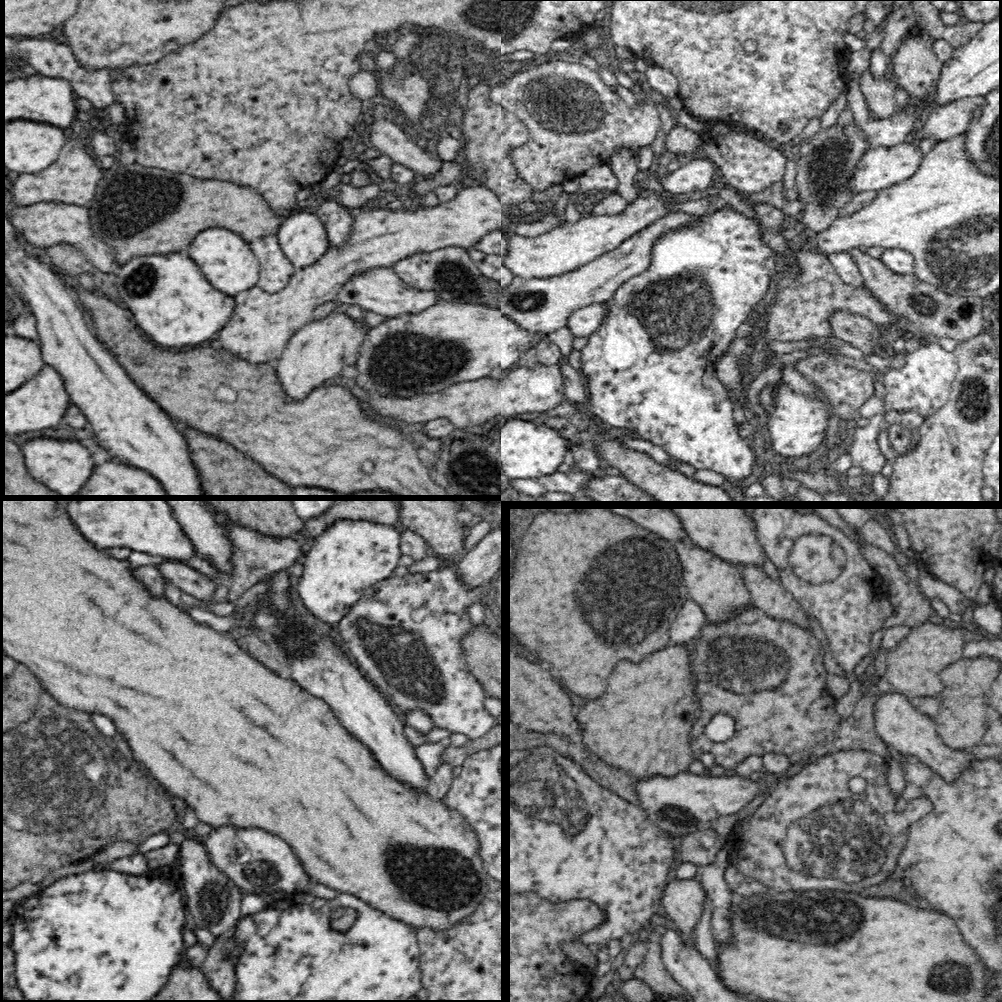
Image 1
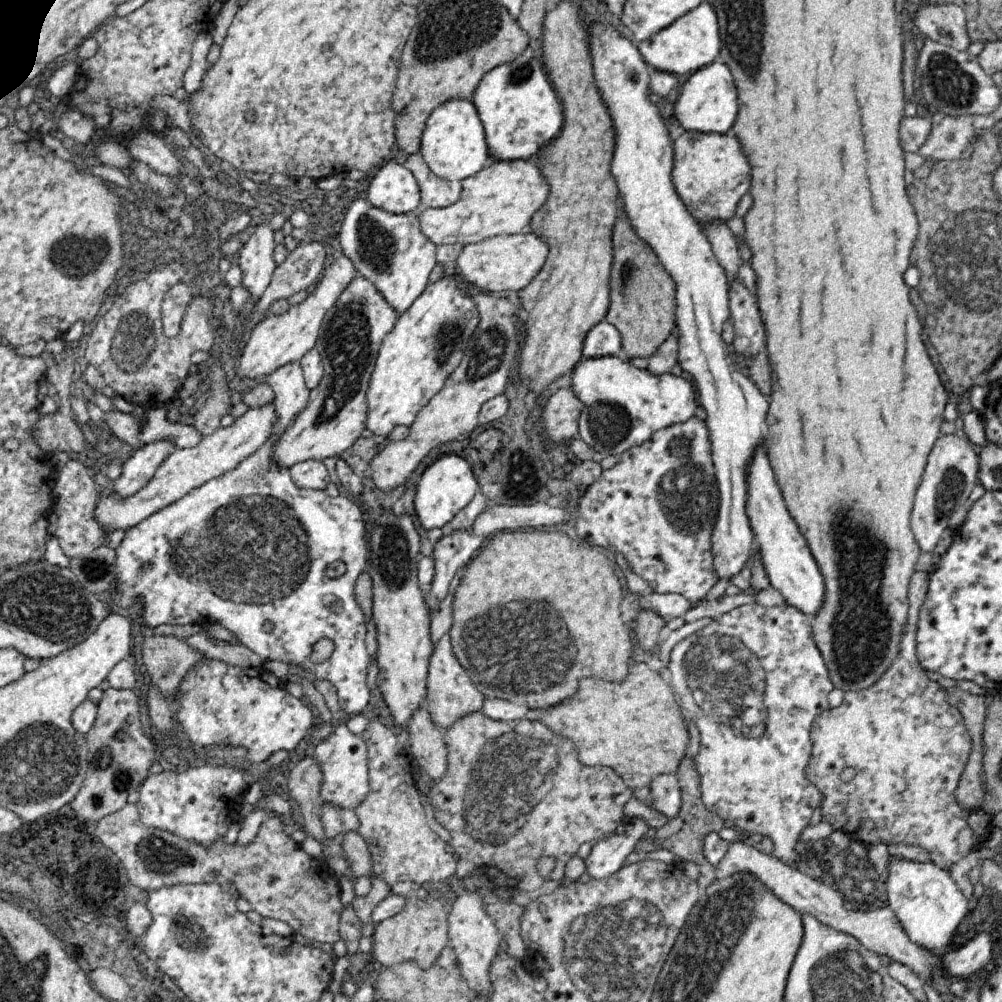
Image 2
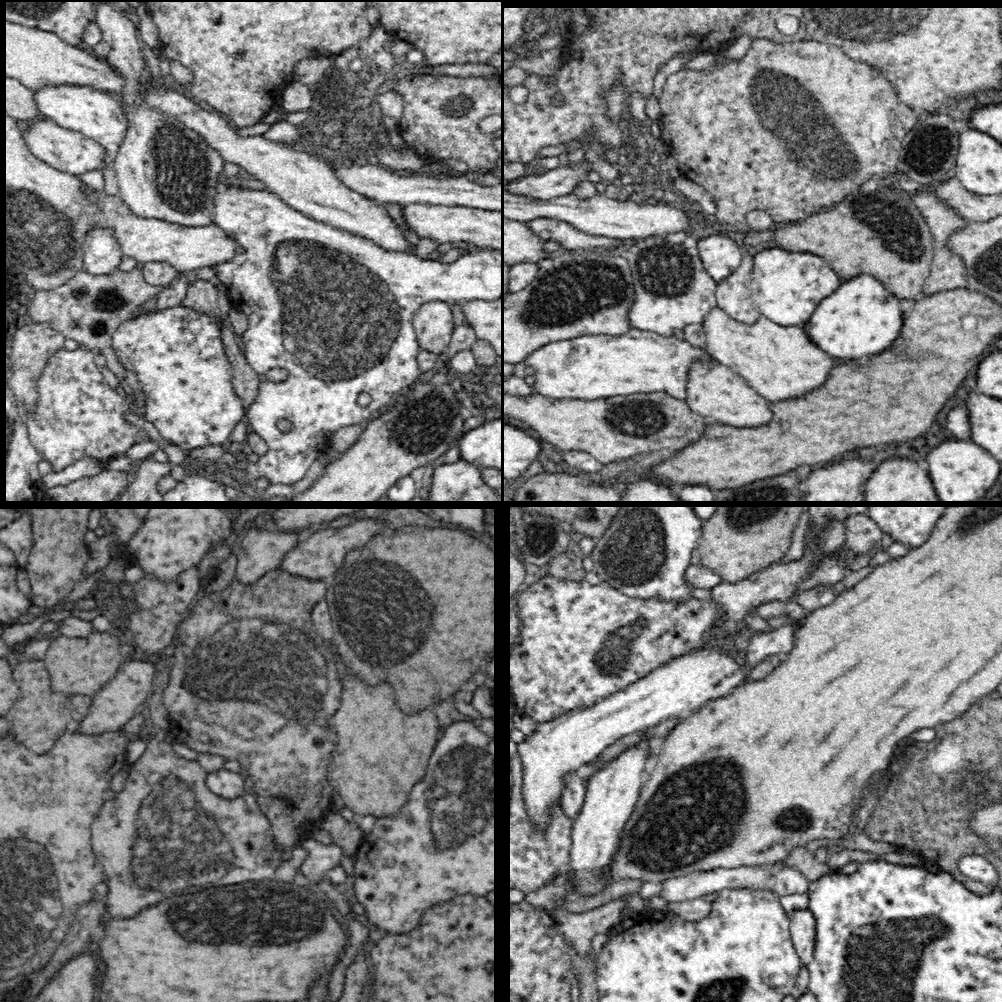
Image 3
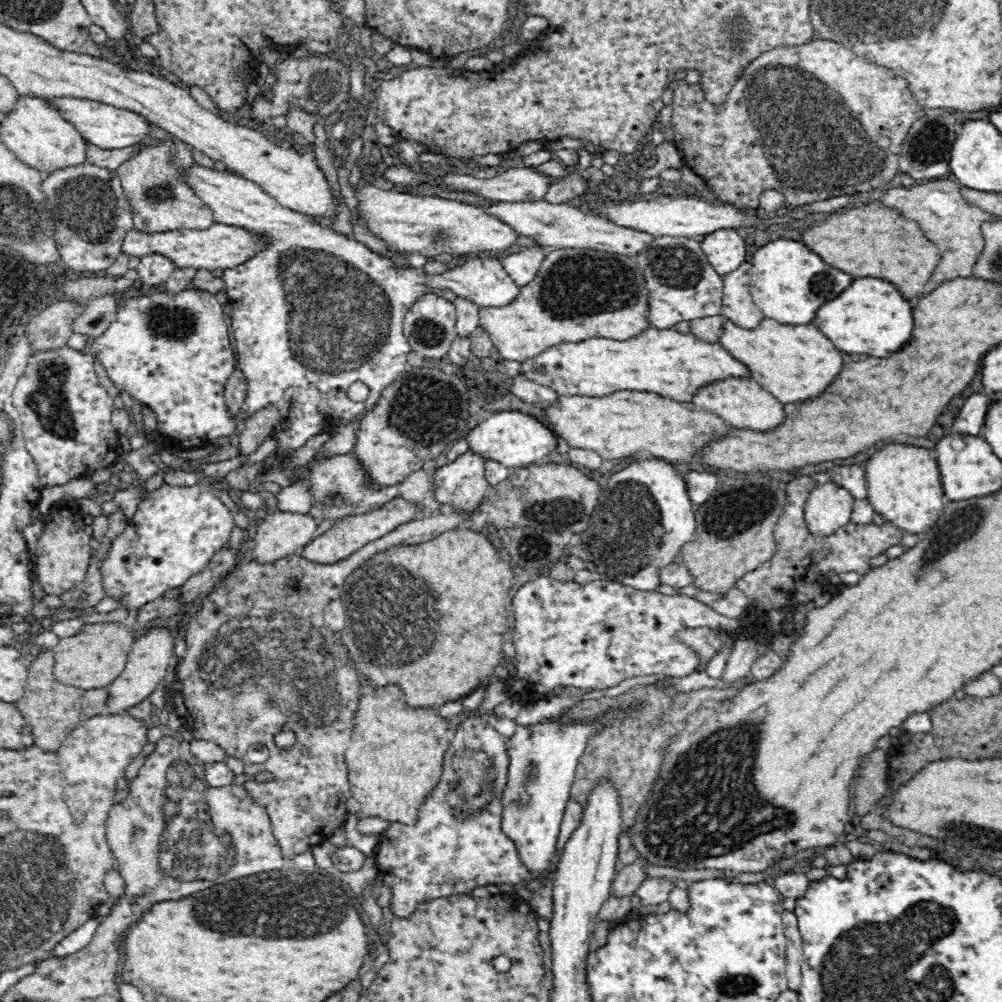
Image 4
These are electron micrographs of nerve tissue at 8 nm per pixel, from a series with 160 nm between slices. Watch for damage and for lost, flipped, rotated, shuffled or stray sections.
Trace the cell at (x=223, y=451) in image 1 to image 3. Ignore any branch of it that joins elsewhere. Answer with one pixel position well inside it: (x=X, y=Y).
(x=754, y=526)

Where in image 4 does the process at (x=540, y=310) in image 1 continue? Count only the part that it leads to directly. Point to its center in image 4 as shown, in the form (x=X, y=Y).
(x=578, y=294)

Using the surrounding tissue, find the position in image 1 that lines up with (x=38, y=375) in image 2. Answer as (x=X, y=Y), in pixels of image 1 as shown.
(x=633, y=41)

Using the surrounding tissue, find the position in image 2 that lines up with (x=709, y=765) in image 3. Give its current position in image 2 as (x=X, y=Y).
(x=826, y=468)

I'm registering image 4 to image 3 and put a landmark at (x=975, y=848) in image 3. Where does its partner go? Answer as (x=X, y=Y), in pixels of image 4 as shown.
(x=966, y=843)

